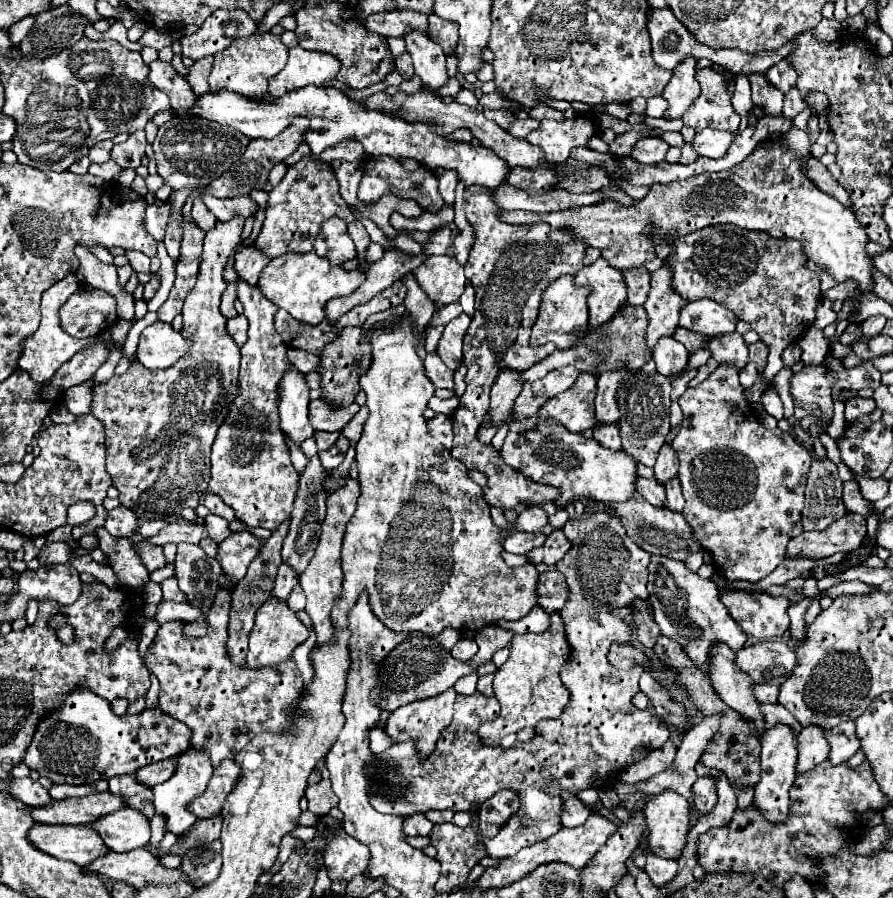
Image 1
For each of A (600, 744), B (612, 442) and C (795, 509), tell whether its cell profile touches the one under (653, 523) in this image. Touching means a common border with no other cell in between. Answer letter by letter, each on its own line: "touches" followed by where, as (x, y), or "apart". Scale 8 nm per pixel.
A: touches (624, 528)
B: apart
C: touches (696, 540)

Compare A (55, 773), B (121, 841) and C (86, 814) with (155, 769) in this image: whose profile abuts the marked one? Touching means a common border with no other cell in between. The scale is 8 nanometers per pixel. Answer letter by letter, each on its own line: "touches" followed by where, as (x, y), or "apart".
A: touches (154, 763)
B: apart
C: apart

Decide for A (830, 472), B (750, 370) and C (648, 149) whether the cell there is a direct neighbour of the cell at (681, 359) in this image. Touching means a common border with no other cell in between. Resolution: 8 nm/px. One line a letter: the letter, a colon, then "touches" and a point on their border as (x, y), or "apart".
A: apart
B: apart
C: apart

